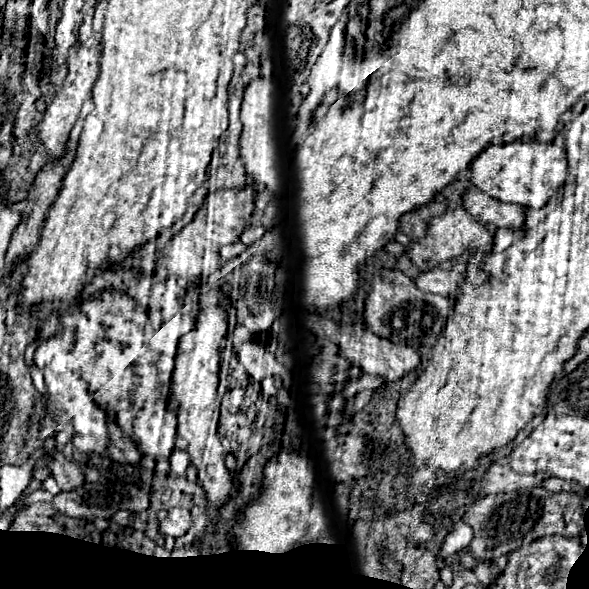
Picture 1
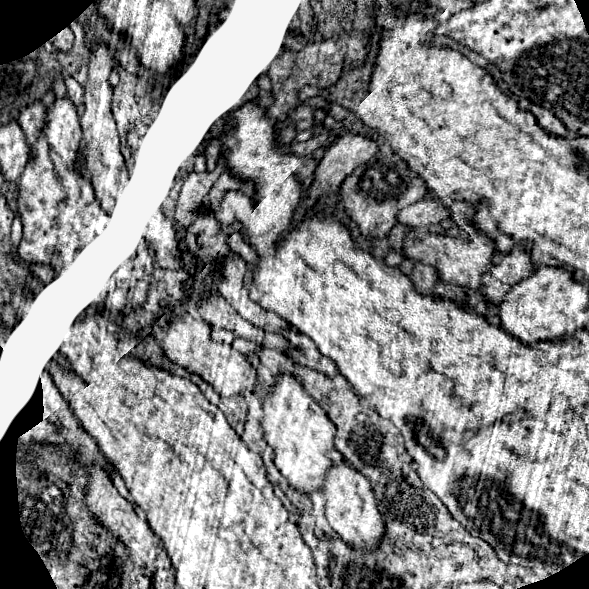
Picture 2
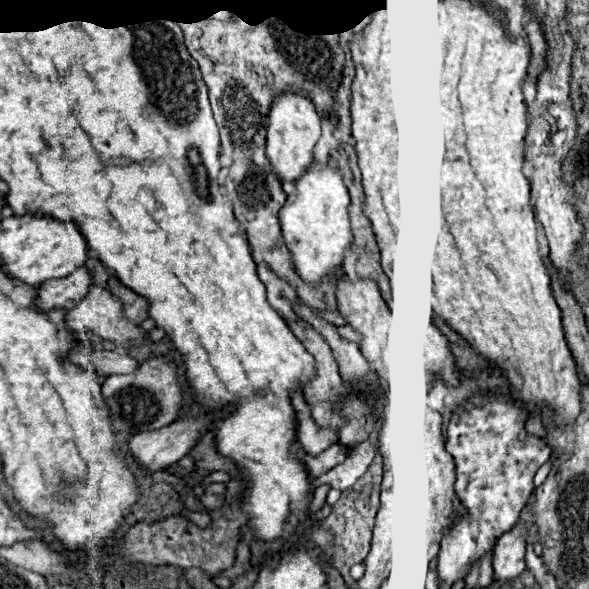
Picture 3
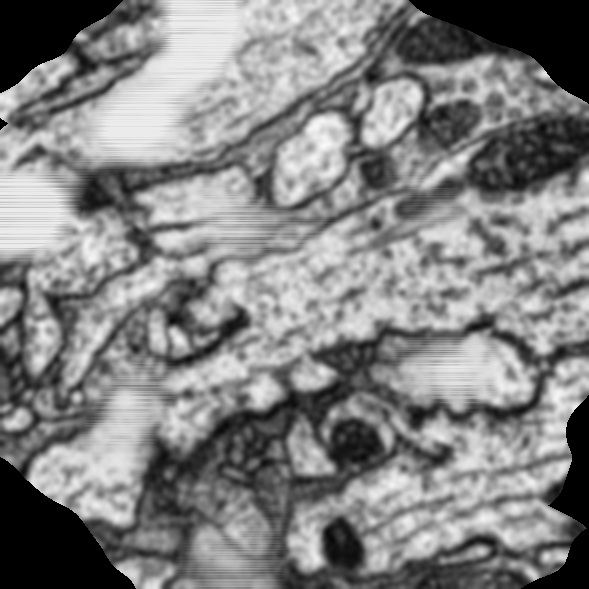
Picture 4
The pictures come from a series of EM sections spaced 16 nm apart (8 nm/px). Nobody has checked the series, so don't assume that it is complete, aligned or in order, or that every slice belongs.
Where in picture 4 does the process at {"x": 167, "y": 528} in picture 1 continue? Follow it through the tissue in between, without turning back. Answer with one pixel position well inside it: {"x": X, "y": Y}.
{"x": 22, "y": 418}

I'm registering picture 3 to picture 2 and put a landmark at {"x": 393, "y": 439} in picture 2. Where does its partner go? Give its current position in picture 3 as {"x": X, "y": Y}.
{"x": 228, "y": 184}

